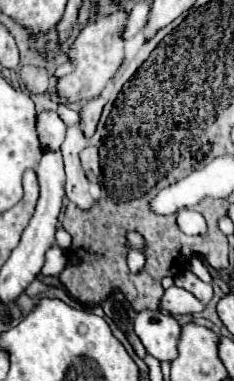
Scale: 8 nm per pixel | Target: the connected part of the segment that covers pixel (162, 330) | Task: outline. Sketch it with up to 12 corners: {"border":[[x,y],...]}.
{"border":[[143,310],[135,334],[159,362],[177,358],[181,326],[163,310]]}

